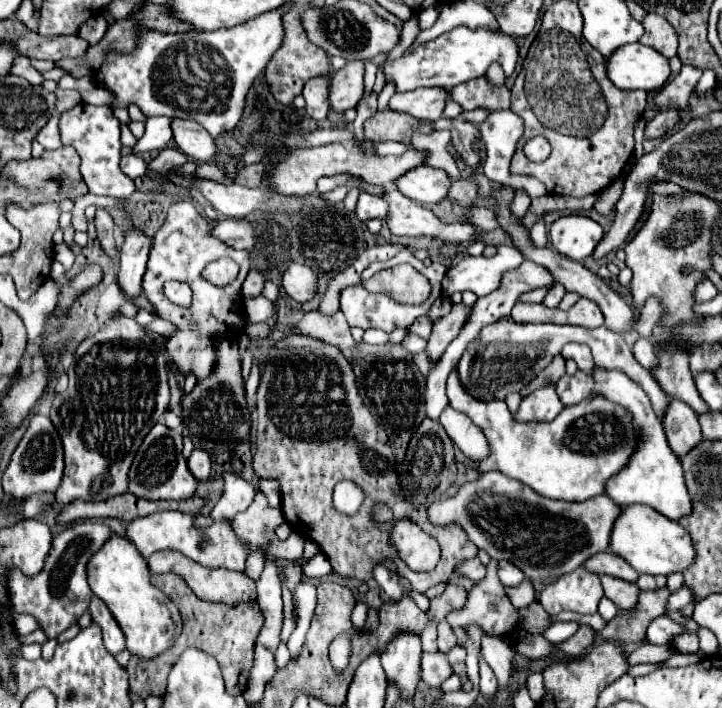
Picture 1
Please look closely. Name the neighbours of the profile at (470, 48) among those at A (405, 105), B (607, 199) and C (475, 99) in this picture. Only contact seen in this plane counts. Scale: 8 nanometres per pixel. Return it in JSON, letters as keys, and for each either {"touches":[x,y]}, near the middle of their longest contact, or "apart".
{"A":{"touches":[423,86]},"B":"apart","C":{"touches":[466,81]}}

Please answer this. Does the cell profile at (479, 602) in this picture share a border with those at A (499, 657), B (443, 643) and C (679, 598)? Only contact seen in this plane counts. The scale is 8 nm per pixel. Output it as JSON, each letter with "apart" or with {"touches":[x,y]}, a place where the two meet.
{"A":{"touches":[495,635]},"B":{"touches":[447,623]},"C":"apart"}

